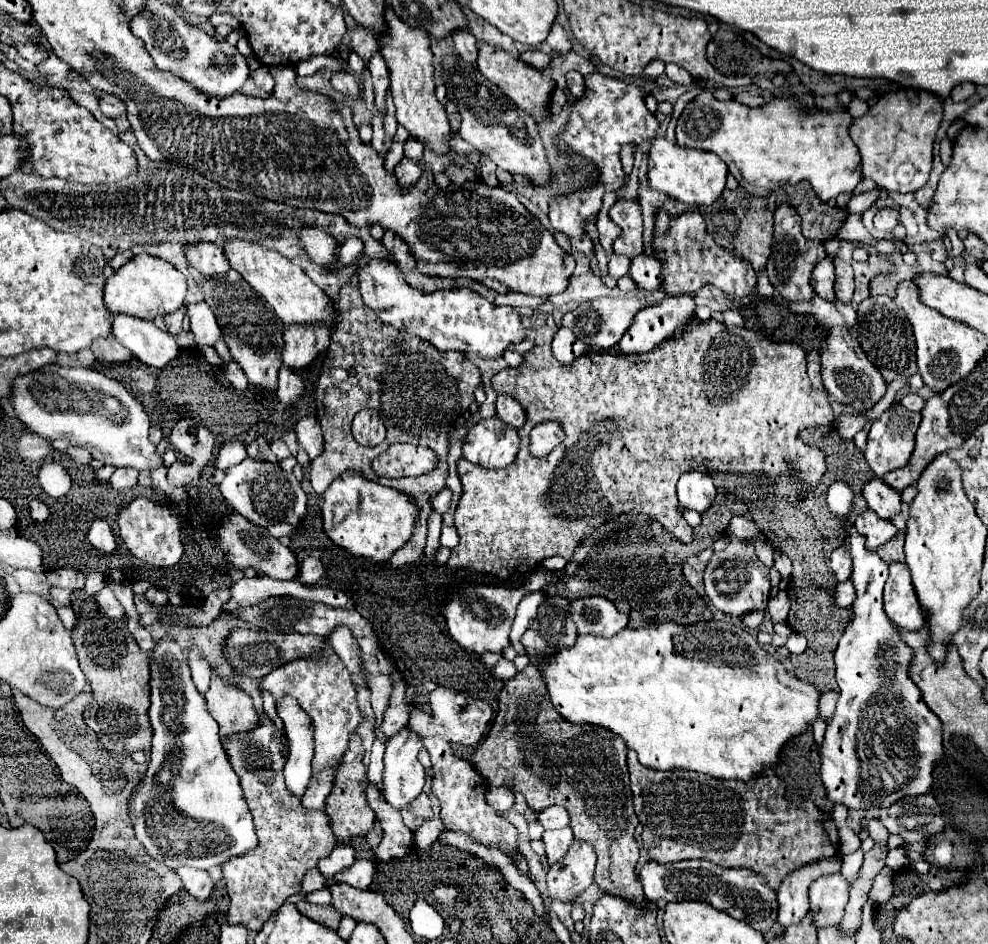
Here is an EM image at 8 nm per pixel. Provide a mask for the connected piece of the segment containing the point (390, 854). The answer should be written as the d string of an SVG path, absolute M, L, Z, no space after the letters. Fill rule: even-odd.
M367 781L367 803L375 811L377 821L383 829L381 843L375 849L375 855L383 863L393 863L399 861L409 847L413 845L413 833L403 825L401 813L393 809L383 797L381 791Z

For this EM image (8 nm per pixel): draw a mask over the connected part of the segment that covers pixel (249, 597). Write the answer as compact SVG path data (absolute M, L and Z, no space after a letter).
M241 577L231 585L231 601L225 605L225 609L237 609L237 607L249 607L257 605L269 597L289 595L303 601L317 601L331 607L343 607L353 609L351 599L337 589L329 587L309 587L295 579L291 581L277 581L271 577Z

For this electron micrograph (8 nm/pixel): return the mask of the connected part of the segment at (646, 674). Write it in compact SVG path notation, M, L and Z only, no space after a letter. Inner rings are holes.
M703 621L697 625L677 625L677 623L661 623L655 627L641 627L641 629L623 629L619 631L615 637L607 639L607 637L599 637L599 635L579 635L573 647L567 649L557 649L551 657L547 657L547 661L539 661L537 663L541 679L547 685L547 695L549 701L553 703L553 707L559 711L559 715L573 723L573 725L599 725L609 729L611 733L619 735L629 749L633 749L639 757L639 763L651 769L691 769L691 771L701 771L707 773L711 777L717 779L741 779L747 781L753 775L757 775L759 771L763 771L769 765L777 763L777 755L783 747L783 743L787 739L791 739L791 735L799 735L799 731L803 731L803 727L809 727L813 719L819 717L817 713L817 705L819 705L819 691L815 691L815 687L811 687L809 683L797 679L797 677L789 677L789 673L785 671L785 667L779 663L779 659L775 655L767 655L767 651L763 651L757 643L757 639L753 639L751 633L747 633L745 629L729 623L729 621Z

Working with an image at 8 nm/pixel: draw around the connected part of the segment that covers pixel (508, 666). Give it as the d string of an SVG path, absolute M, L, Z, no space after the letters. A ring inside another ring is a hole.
M499 659L497 665L491 669L491 673L493 673L495 679L501 679L501 681L507 679L507 681L509 681L511 677L515 677L517 669L515 669L515 665L513 665L511 661L507 661L507 659Z

